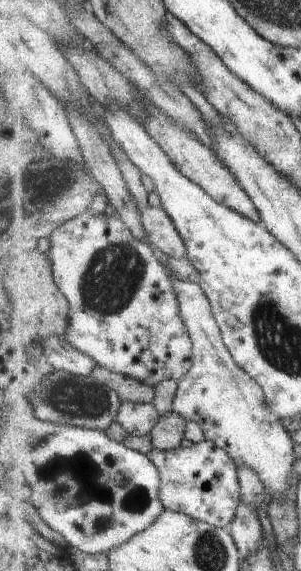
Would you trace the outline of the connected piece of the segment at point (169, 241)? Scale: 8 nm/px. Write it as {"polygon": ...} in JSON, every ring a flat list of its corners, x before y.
{"polygon":[[147,206,141,220,149,242,175,258,188,258,188,246,171,215,161,206]]}

